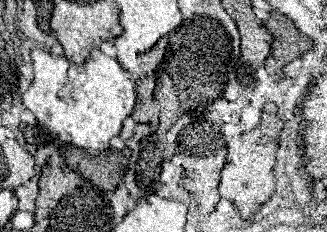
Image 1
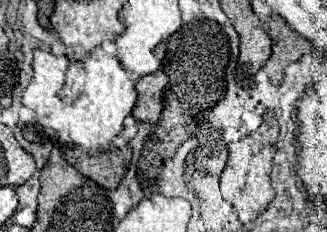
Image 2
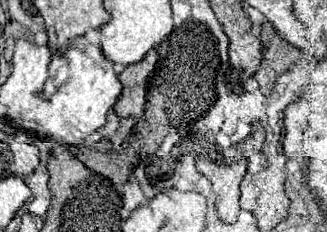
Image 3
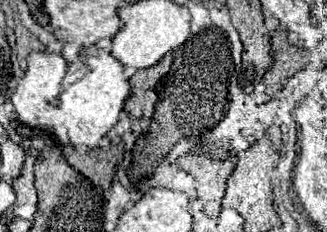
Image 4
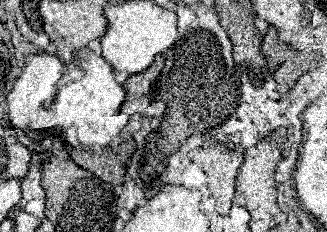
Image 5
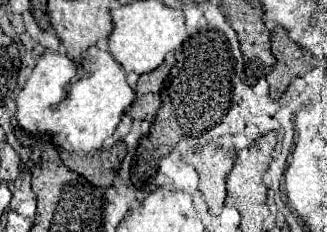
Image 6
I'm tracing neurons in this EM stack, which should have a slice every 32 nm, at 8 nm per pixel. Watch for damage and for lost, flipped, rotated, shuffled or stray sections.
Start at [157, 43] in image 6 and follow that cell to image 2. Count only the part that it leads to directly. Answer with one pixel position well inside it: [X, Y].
[148, 12]

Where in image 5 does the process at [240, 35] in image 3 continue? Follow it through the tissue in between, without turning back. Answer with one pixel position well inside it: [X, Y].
[235, 11]

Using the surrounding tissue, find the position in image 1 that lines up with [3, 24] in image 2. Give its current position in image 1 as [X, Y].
[2, 27]

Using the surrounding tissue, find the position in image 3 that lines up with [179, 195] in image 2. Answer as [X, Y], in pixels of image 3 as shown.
[192, 188]

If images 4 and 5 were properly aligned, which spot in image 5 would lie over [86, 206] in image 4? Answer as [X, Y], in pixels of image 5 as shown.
[96, 201]

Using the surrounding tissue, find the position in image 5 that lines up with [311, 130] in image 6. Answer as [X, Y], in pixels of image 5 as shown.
[320, 128]

